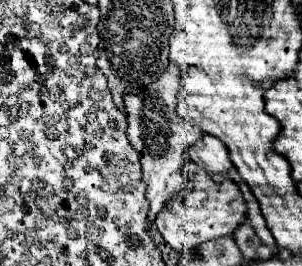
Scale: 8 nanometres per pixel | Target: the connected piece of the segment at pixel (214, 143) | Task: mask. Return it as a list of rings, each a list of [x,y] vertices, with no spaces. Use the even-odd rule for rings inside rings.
[[[205,134],[201,142],[193,144],[187,152],[189,160],[193,160],[197,166],[207,168],[209,172],[219,172],[219,174],[227,174],[231,172],[235,166],[231,164],[229,152],[227,148],[221,144],[221,140],[217,140],[215,136]]]

